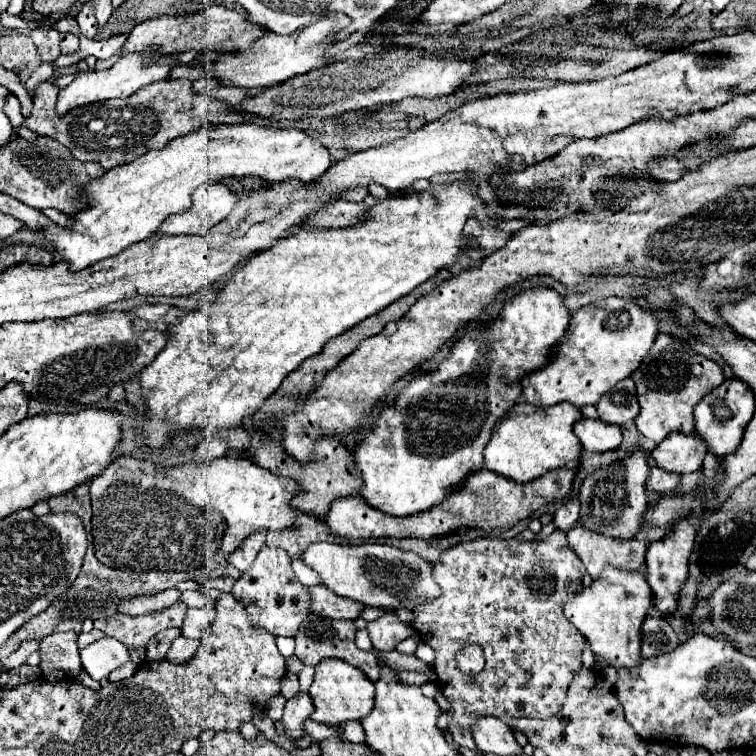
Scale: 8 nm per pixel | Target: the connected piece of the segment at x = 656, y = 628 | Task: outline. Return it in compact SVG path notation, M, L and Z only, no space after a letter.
M648 615L642 623L642 655L656 657L660 653L670 653L678 647L676 633L658 615Z

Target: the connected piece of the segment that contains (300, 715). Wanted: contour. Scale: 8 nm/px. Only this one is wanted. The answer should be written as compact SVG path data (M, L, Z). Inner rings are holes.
M300 691L292 699L286 701L282 721L284 721L286 731L290 733L292 739L302 737L302 723L304 723L304 719L310 717L310 713L312 713L312 701L306 691Z

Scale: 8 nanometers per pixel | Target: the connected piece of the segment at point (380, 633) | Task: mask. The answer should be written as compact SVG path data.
M386 611L376 621L370 621L366 629L370 633L374 649L378 651L392 651L402 639L414 633L414 629L408 623L400 621L394 611Z

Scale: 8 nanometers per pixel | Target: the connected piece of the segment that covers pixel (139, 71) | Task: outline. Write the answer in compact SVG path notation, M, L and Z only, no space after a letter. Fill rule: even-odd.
M156 45L148 47L142 53L122 53L120 59L106 71L90 71L90 73L80 73L68 87L60 89L60 97L58 97L58 107L56 111L60 115L64 115L68 109L74 109L78 105L88 105L88 103L96 103L96 101L106 101L106 99L116 99L116 97L130 97L132 93L136 93L138 89L142 89L144 85L156 83L156 81L164 81L170 77L170 71L174 67L178 67L180 63L176 61L178 53L174 55L166 55L162 53ZM170 57L170 63L160 63L160 59Z

